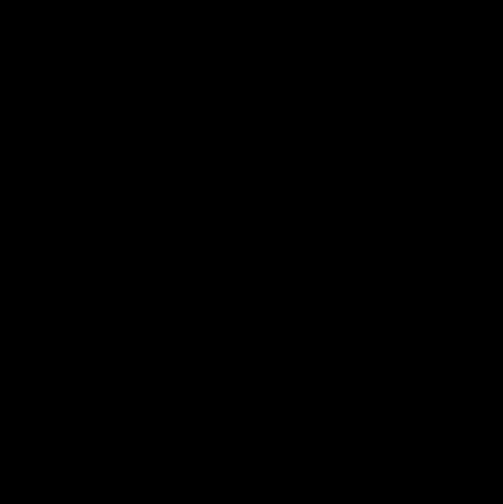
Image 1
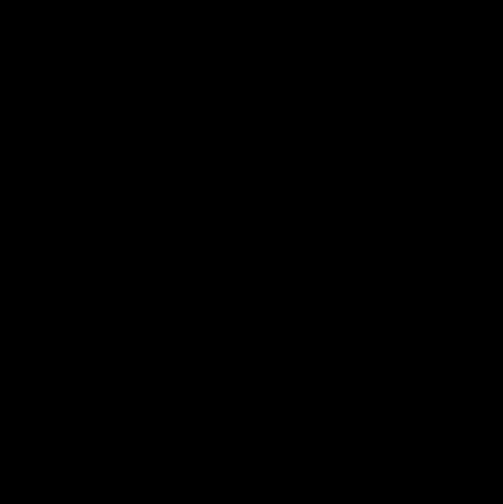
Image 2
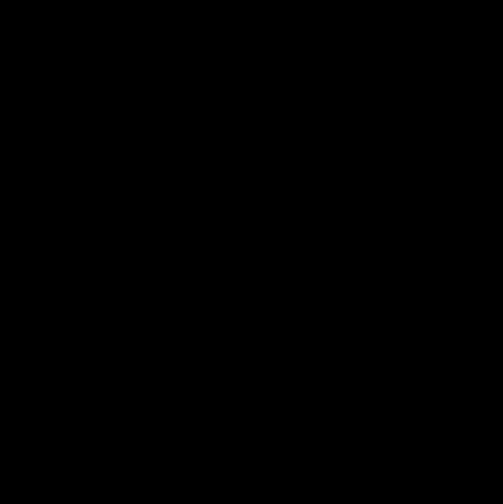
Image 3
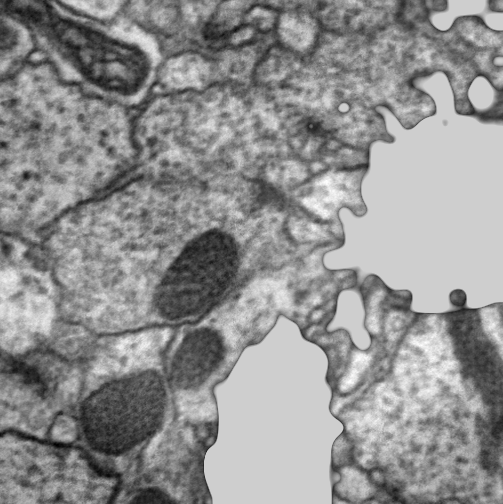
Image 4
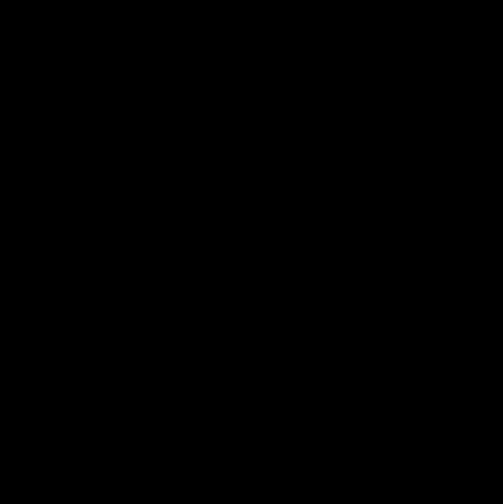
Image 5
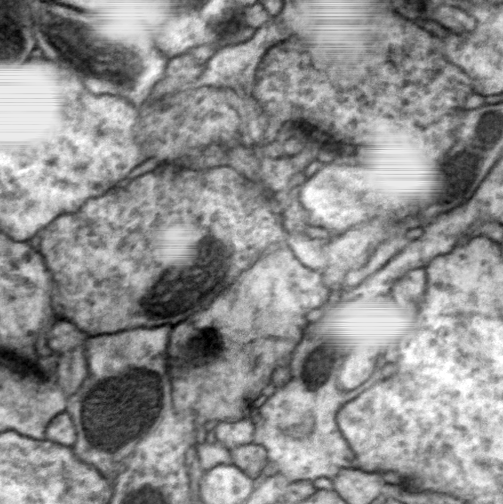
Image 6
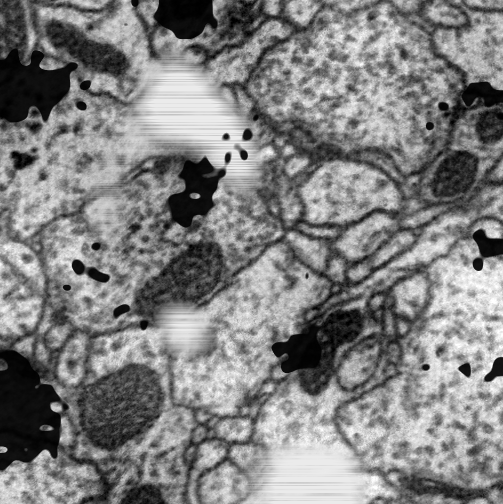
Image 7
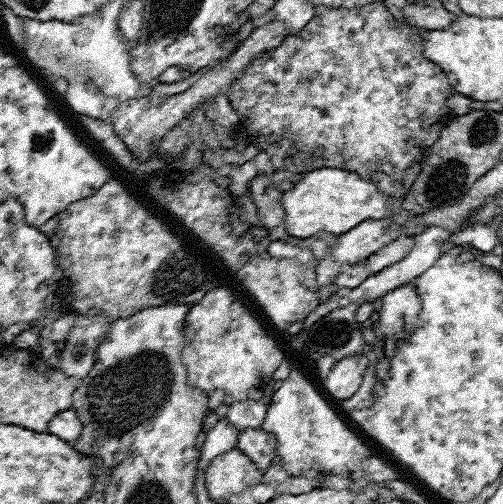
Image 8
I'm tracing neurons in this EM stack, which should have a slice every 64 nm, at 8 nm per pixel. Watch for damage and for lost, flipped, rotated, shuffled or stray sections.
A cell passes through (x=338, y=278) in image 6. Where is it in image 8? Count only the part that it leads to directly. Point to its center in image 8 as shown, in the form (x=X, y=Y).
(x=326, y=270)

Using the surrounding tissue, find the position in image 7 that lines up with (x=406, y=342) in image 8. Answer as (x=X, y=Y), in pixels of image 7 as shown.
(x=418, y=330)

